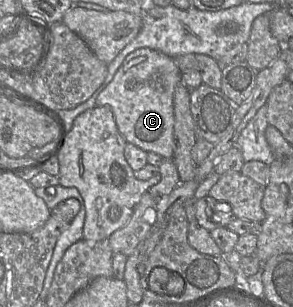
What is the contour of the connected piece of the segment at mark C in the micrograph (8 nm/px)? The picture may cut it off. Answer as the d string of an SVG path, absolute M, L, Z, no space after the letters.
M139 48L124 59L113 80L98 95L96 106L111 108L118 131L127 143L131 143L145 152L154 152L163 159L173 159L175 121L173 97L181 74L173 58L150 48Z

